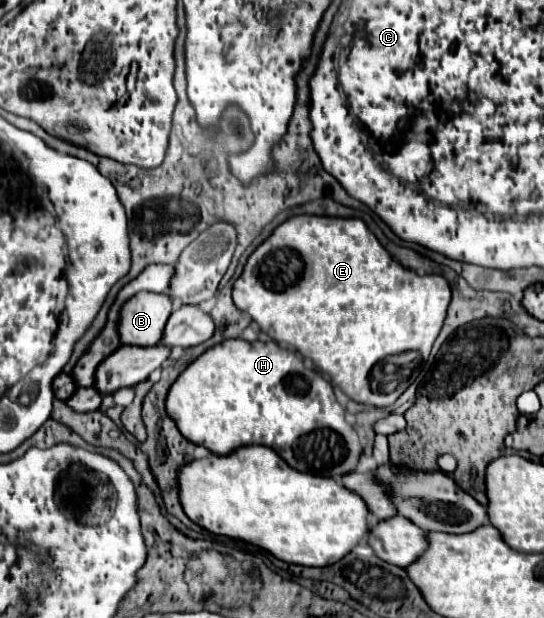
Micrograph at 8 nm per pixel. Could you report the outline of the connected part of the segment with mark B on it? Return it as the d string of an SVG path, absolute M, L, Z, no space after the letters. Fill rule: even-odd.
M137 293L131 297L119 319L119 335L123 345L157 345L173 311L169 295Z

